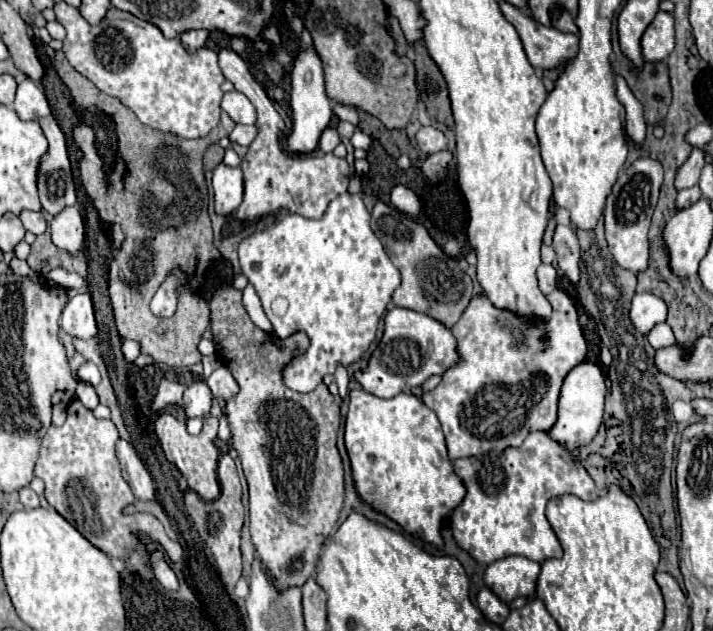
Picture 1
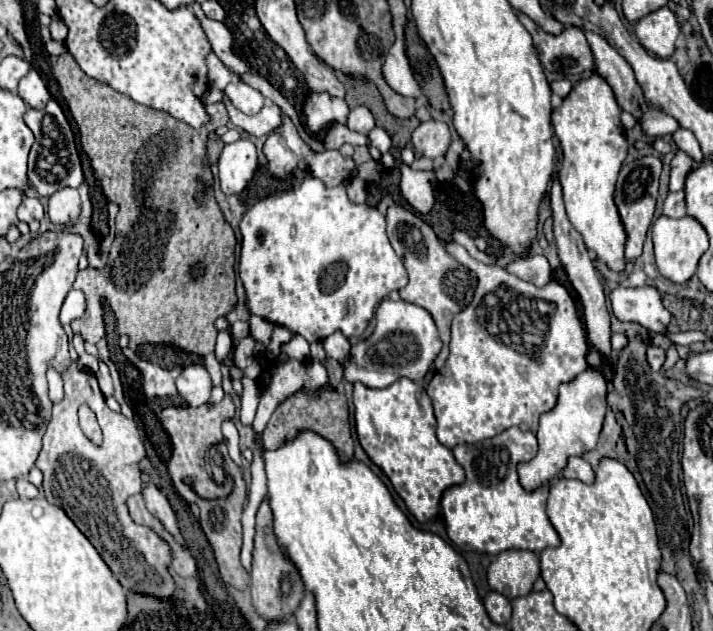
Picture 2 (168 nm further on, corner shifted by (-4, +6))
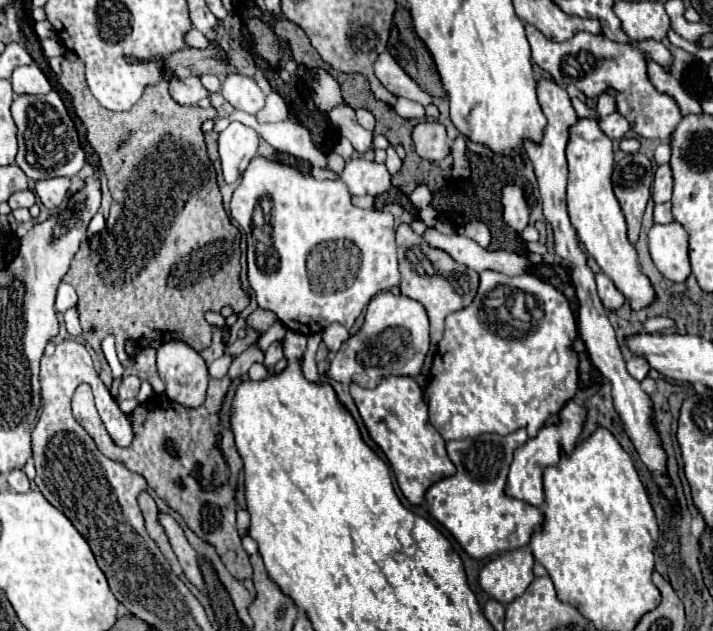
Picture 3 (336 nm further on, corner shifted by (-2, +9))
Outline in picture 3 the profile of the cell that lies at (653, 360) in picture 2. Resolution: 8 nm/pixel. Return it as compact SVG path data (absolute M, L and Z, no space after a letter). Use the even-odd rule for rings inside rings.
M631 357L629 363L627 363L627 371L629 371L629 375L635 377L637 381L643 381L643 379L647 377L647 373L649 373L649 365L647 365L647 361L643 361L641 357Z

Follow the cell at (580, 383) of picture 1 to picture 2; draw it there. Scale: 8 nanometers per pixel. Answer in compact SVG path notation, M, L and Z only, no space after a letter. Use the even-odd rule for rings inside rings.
M587 368L571 382L559 386L557 406L541 416L541 424L537 430L539 452L533 460L519 464L519 480L525 490L533 490L541 484L547 484L557 476L561 468L565 468L569 456L583 456L593 450L599 432L603 426L603 418L607 412L607 380L599 370Z

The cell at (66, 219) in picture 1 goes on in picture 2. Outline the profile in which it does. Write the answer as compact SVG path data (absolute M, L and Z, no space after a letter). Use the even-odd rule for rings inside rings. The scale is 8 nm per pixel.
M61 188L49 198L49 218L53 224L73 226L81 214L81 198L75 188Z

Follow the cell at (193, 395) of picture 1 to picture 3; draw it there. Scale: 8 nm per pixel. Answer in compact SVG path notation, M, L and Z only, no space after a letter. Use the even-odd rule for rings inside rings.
M167 341L157 349L157 371L165 381L165 395L183 407L199 407L207 391L207 365L183 341Z

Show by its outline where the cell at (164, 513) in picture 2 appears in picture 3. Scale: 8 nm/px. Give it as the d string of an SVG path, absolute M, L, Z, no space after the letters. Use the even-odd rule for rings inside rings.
M159 515L159 521L161 525L165 527L167 535L169 535L169 541L171 541L171 547L183 567L183 573L185 577L201 591L205 593L205 583L203 583L203 575L201 575L201 569L199 569L199 561L197 561L197 553L195 549L187 543L185 535L183 535L183 529L177 525L177 521L171 517L171 515Z

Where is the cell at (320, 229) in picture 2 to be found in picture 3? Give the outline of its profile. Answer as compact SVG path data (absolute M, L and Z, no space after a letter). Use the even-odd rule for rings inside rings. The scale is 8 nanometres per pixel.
M255 155L251 163L247 165L241 185L235 189L233 199L231 199L231 217L237 221L241 229L245 229L247 235L247 263L249 263L249 283L257 295L257 303L261 309L273 311L279 321L301 335L317 333L331 323L341 323L343 327L351 329L355 319L361 315L361 311L367 307L371 297L377 293L389 291L391 287L399 285L399 269L397 269L397 245L395 245L395 227L393 227L393 215L387 211L377 211L377 209L359 209L351 203L351 193L343 181L319 181L313 175L303 175L297 167L285 165L275 161L273 157L261 157Z

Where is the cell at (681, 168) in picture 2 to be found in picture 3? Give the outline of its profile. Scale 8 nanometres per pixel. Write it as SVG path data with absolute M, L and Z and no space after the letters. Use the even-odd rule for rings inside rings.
M661 165L655 171L655 179L653 179L653 203L671 201L671 193L673 193L671 169L669 169L669 165Z

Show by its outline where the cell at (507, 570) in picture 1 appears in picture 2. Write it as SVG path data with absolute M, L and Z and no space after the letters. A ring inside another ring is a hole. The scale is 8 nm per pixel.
M505 550L487 570L491 590L513 600L527 596L539 578L539 556L527 550Z

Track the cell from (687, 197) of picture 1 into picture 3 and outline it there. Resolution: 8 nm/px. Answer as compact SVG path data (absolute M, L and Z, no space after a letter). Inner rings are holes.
M671 203L655 205L655 209L653 209L653 221L655 221L655 223L671 223L671 221L673 221Z

